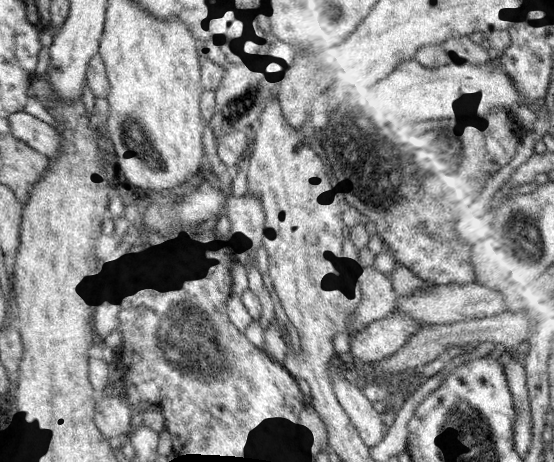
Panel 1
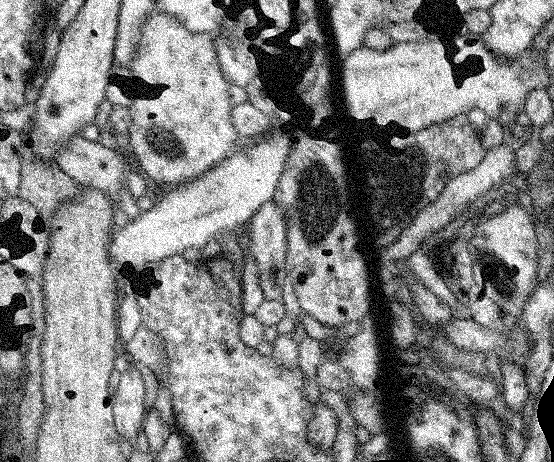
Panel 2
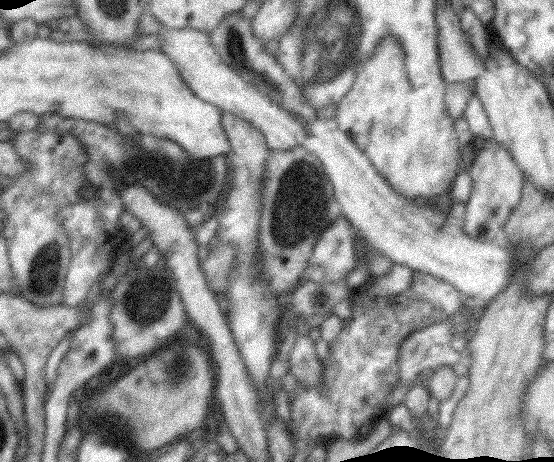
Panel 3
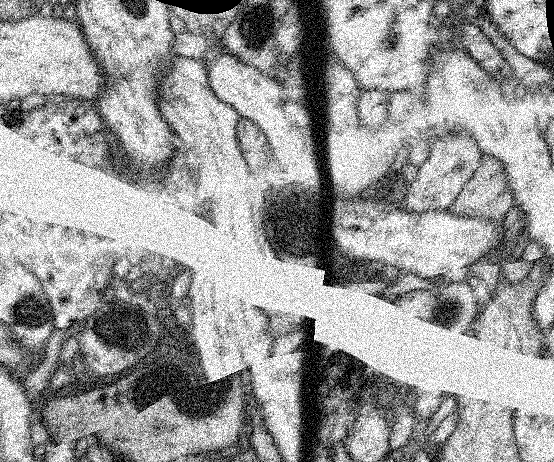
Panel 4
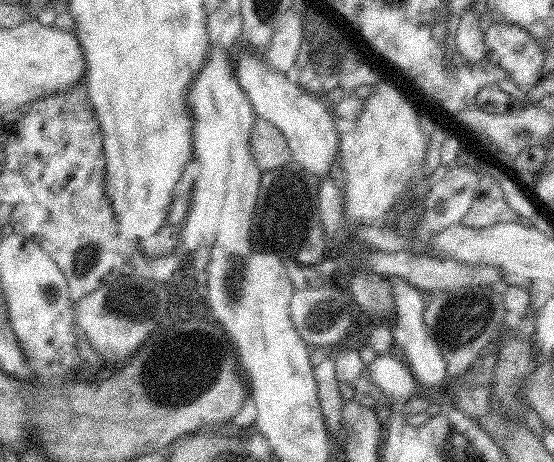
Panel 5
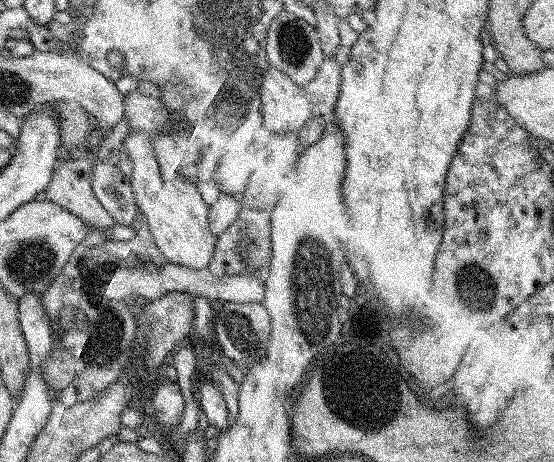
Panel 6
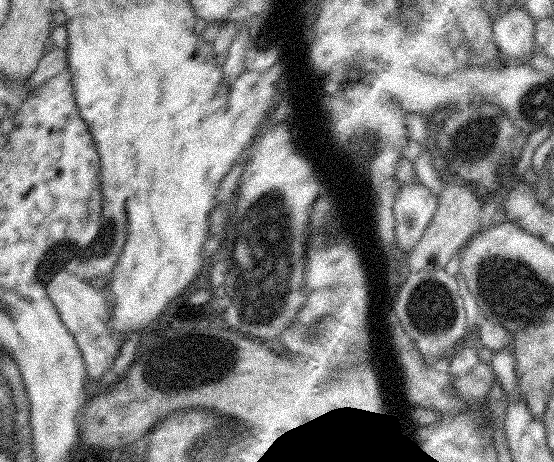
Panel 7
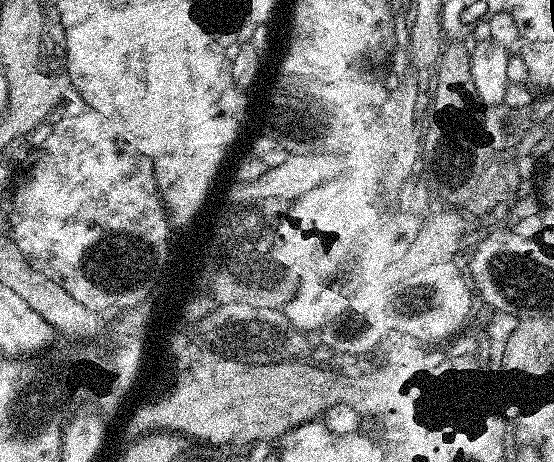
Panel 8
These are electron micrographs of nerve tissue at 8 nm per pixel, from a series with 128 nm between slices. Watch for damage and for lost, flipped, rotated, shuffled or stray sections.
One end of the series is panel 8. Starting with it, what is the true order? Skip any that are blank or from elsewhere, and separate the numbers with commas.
8, 7, 6, 5, 4, 3, 2, 1

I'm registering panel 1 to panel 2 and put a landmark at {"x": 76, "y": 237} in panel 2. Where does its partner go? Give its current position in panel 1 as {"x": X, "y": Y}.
{"x": 53, "y": 239}

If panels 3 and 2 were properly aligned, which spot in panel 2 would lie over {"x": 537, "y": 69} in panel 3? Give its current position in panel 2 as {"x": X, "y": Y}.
{"x": 31, "y": 84}

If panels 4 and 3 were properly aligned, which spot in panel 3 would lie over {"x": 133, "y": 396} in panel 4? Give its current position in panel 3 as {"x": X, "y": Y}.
{"x": 153, "y": 379}

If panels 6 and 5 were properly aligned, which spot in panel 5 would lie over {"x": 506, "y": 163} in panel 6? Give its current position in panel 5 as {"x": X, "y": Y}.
{"x": 46, "y": 132}

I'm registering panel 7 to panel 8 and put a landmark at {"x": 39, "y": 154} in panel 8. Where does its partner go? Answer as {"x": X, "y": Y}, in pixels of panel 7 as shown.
{"x": 5, "y": 155}

